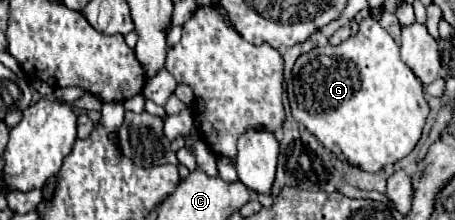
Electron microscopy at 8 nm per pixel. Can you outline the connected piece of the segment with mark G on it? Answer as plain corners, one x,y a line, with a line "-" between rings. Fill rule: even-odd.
372,16
360,22
356,36
340,42
338,46
328,44
302,54
296,60
292,80
288,82
288,100
292,106
292,116
304,124
328,150
342,162
358,166
366,172
378,172
386,164
394,164
408,156
420,140
422,126
430,112
420,80
402,62
398,44

